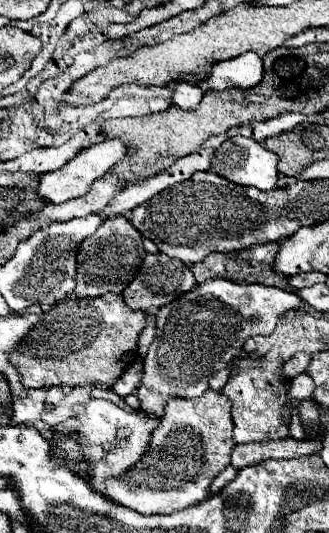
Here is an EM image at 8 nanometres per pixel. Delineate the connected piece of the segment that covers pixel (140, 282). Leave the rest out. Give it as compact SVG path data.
M148 253L144 259L144 269L136 275L136 279L124 289L122 297L128 303L130 309L136 311L148 311L152 307L164 307L168 303L172 303L176 297L180 297L182 293L190 291L196 285L196 279L190 271L190 267L186 267L184 263L180 263L178 259L172 259L164 253Z

